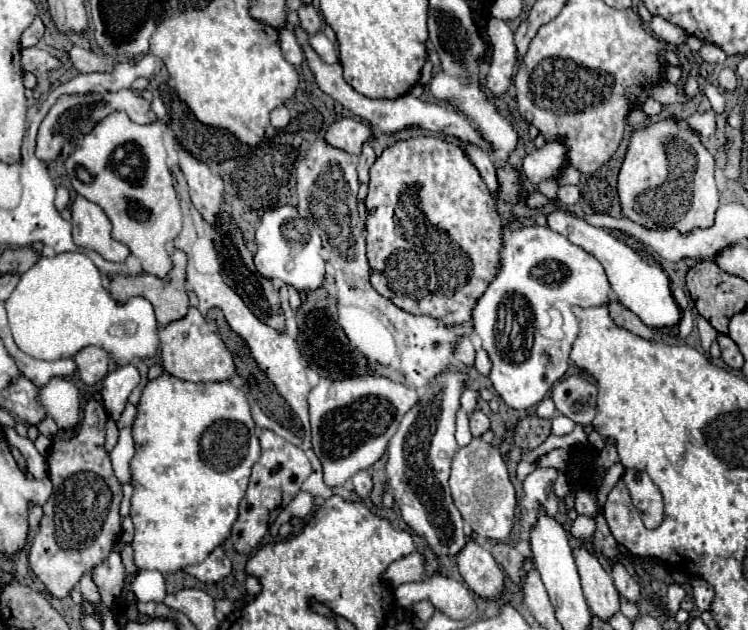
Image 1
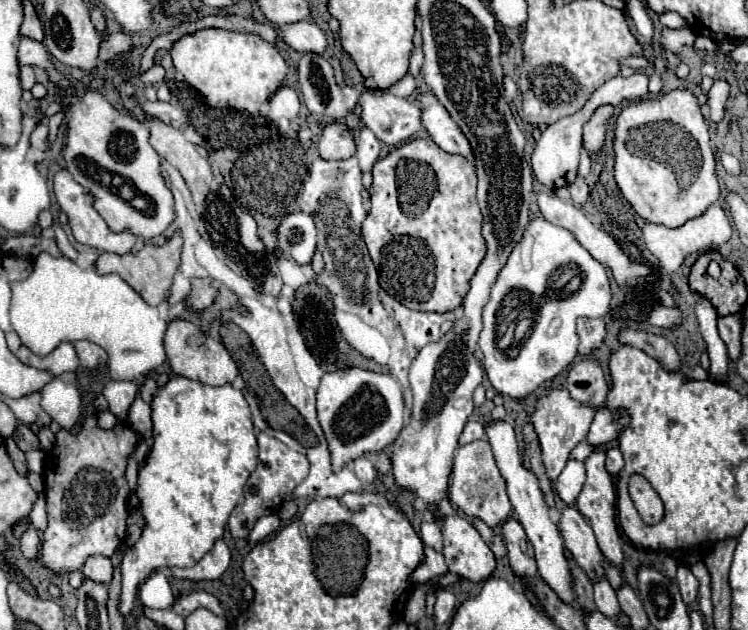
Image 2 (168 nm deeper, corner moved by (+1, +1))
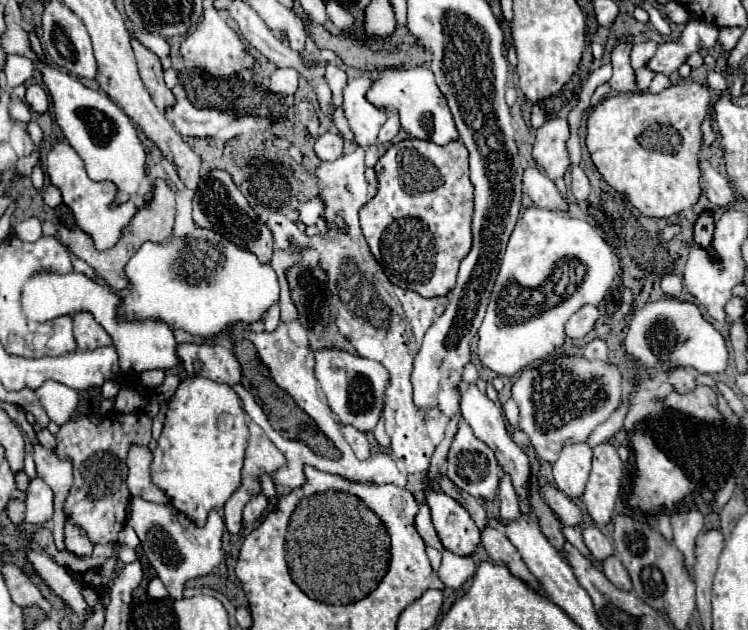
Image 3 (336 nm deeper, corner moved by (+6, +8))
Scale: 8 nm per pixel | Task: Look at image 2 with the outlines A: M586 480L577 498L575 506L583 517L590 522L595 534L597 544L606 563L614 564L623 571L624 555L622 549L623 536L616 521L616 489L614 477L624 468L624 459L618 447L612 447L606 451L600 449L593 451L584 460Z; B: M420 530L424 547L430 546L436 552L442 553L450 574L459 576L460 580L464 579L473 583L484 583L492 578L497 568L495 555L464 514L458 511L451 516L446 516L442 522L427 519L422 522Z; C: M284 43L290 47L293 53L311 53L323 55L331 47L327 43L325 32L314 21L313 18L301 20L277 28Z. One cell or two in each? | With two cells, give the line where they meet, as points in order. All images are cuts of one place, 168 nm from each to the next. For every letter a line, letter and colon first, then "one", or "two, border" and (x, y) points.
A: two, border (606, 451), (604, 469), (613, 477)
B: two, border (441, 522), (442, 537), (442, 552)
C: one

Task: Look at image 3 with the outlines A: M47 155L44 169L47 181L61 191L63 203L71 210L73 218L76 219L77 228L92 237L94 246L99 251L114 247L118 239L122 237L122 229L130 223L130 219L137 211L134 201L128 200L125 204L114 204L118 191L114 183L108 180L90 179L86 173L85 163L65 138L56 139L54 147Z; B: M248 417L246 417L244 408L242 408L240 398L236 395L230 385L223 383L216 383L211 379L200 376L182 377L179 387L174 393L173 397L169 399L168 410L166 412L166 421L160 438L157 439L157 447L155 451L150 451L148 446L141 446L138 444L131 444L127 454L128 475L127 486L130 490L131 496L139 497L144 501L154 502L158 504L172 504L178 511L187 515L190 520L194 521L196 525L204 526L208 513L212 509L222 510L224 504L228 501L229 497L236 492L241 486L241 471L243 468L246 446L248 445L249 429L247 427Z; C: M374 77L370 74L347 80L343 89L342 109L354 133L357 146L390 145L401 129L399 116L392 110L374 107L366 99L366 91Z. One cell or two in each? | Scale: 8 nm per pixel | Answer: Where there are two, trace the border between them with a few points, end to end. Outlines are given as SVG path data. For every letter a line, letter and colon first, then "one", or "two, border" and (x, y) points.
A: one
B: two, border (153, 452), (150, 464), (150, 478), (165, 493), (171, 503)
C: two, border (390, 110), (376, 135), (376, 143)

